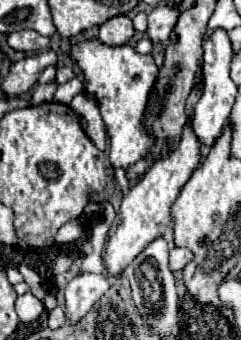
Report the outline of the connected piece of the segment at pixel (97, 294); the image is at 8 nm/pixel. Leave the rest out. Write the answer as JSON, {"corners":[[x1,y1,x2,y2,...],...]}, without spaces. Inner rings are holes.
{"corners":[[80,273,66,285,66,315,70,321,80,321,92,305,108,291,110,283,104,273]]}

